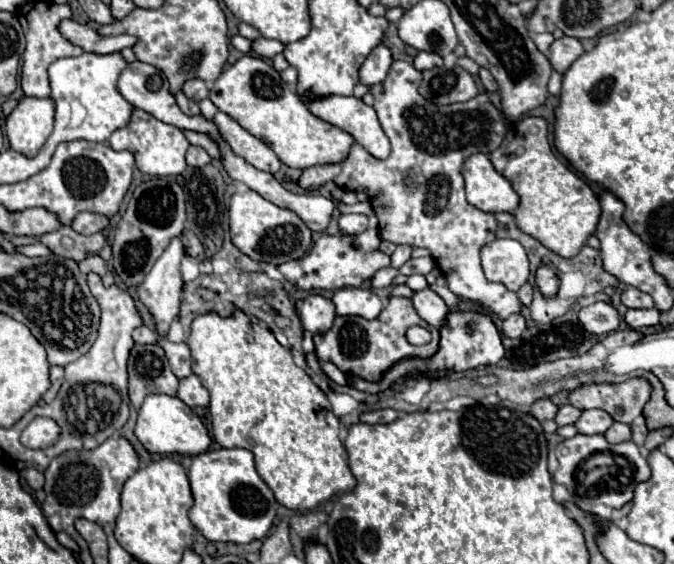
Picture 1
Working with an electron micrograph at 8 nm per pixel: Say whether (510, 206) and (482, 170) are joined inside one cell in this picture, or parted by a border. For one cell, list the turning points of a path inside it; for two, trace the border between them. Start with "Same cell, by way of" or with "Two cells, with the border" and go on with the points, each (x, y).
Same cell, by way of (493, 192)

